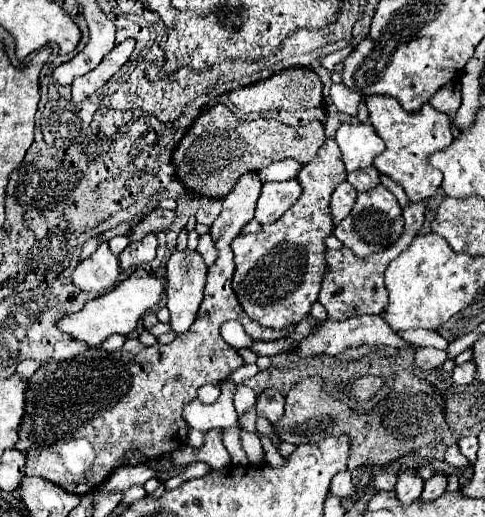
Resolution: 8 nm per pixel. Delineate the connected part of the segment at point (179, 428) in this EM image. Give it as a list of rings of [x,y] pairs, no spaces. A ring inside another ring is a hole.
[[[246,172],[224,198],[222,214],[210,228],[218,246],[218,260],[208,268],[204,302],[200,304],[196,322],[186,334],[180,334],[172,344],[164,346],[144,346],[138,338],[128,338],[126,344],[112,354],[100,348],[88,348],[72,360],[48,362],[30,378],[26,414],[16,444],[18,450],[28,454],[26,476],[42,476],[70,494],[88,494],[126,464],[124,456],[128,450],[142,452],[146,458],[172,454],[182,446],[182,432],[188,434],[190,430],[186,422],[182,426],[182,410],[188,402],[196,400],[196,390],[204,384],[222,384],[232,370],[244,364],[240,352],[224,342],[220,326],[228,320],[240,320],[254,340],[278,340],[292,332],[292,326],[278,332],[252,322],[232,290],[234,260],[230,242],[240,234],[240,228],[254,218],[260,188],[262,182],[258,174]],[[78,438],[92,442],[96,458],[84,474],[70,474],[62,460],[62,446]]]

